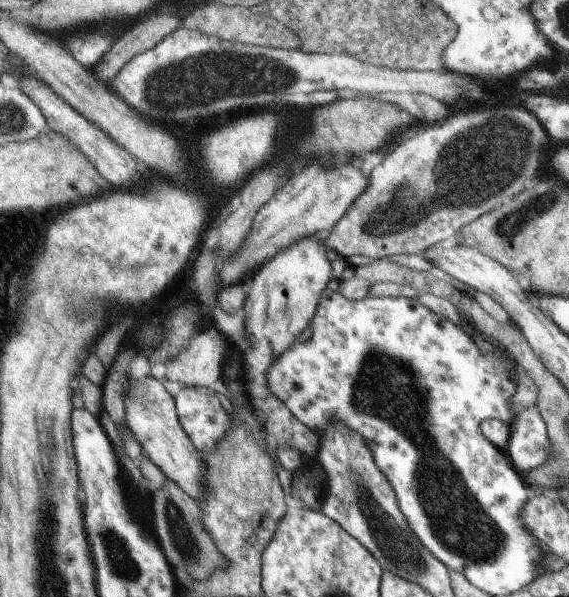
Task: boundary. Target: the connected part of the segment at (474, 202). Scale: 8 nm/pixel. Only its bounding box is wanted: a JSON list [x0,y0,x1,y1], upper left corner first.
[322,103,548,260]

